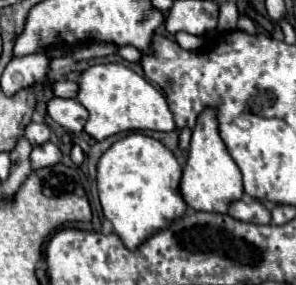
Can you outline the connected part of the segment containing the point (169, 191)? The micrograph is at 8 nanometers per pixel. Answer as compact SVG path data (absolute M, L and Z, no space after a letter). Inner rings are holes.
M129 133L119 139L97 163L97 189L103 215L113 223L113 231L131 251L183 217L187 203L183 201L179 183L181 165L175 155L163 143L143 133Z

